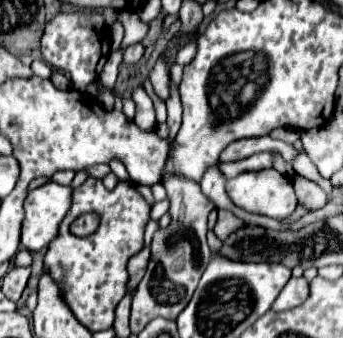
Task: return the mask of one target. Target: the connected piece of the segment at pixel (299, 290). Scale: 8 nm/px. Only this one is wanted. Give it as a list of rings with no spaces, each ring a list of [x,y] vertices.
[[[301,276],[301,278],[291,278],[285,288],[281,290],[279,298],[273,304],[273,310],[287,310],[287,308],[295,308],[301,306],[309,296],[309,282]]]

